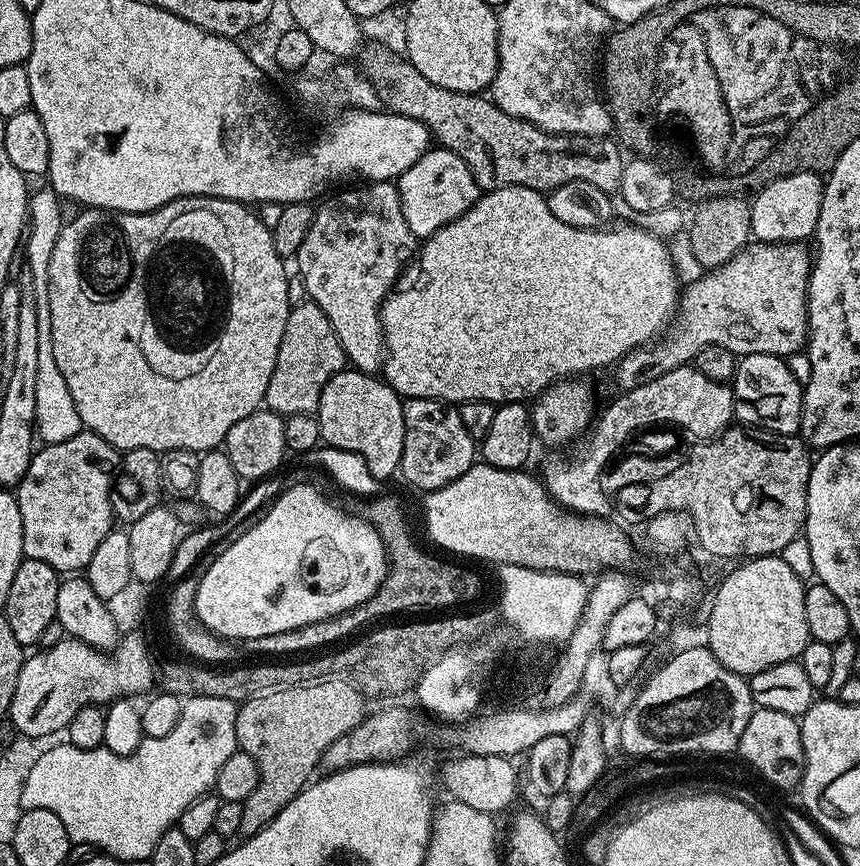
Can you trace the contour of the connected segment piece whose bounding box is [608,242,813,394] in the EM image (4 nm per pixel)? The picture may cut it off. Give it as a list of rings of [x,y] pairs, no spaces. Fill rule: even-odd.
[[[752,242],[734,254],[730,262],[700,274],[704,276],[681,291],[674,319],[662,338],[657,339],[654,346],[636,348],[616,361],[608,380],[609,390],[612,394],[638,390],[638,386],[646,386],[646,382],[654,382],[654,378],[662,378],[662,374],[670,374],[670,370],[691,365],[708,344],[726,346],[726,350],[736,353],[737,357],[770,354],[787,358],[801,351],[808,342],[808,279],[813,262],[809,249],[807,252],[804,247],[800,242],[783,246]]]

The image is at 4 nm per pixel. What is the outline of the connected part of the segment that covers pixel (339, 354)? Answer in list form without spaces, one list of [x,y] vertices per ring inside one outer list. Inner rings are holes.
[[[314,303],[293,304],[288,309],[286,330],[282,330],[282,346],[278,346],[278,358],[274,362],[274,374],[270,374],[270,386],[266,386],[263,407],[285,418],[311,416],[320,407],[326,382],[345,368],[342,342],[338,342],[330,318],[326,318]]]

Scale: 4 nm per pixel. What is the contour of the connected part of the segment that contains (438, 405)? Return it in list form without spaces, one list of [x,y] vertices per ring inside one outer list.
[[[404,400],[404,445],[399,471],[401,477],[405,476],[414,487],[421,488],[421,493],[427,494],[454,482],[454,478],[462,478],[462,474],[466,474],[466,470],[470,470],[477,460],[477,441],[466,430],[459,407],[445,404],[442,400]]]

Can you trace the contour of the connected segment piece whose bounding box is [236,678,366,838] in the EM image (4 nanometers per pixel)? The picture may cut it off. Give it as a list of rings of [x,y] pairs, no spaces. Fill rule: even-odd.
[[[317,678],[307,684],[273,688],[243,701],[236,709],[236,742],[258,768],[258,784],[242,802],[241,837],[273,823],[317,775],[323,752],[363,722],[366,697],[347,678]]]

